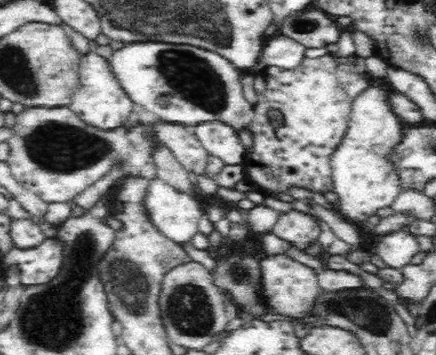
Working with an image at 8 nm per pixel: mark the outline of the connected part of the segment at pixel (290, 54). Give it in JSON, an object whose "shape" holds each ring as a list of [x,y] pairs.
{"shape":[[[275,33],[262,51],[262,63],[282,67],[282,69],[292,69],[304,61],[304,49],[306,47],[302,43],[290,39],[282,33]]]}

